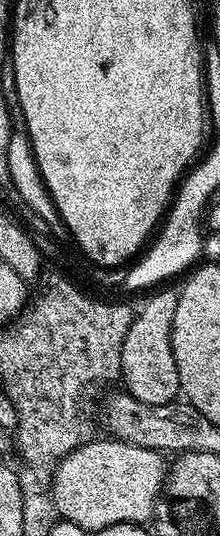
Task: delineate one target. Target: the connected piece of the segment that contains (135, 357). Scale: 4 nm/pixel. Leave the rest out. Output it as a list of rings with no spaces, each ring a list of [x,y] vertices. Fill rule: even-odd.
[[[164,290],[153,291],[151,293],[153,296],[141,306],[140,312],[138,308],[138,311],[133,315],[132,325],[128,327],[120,351],[120,373],[122,381],[124,380],[123,387],[138,402],[149,406],[157,406],[156,404],[167,406],[181,395],[178,362],[174,362],[174,350],[172,349],[172,319],[174,318],[174,310],[178,310],[178,295],[175,291],[160,291]]]

